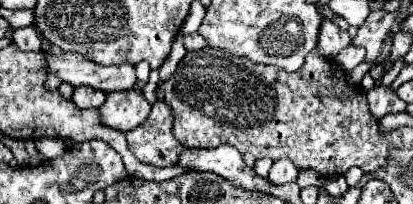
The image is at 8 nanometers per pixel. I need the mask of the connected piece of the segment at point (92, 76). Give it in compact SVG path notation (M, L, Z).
M66 51L60 57L46 53L46 75L56 75L74 87L90 85L106 93L132 89L136 85L134 65L122 63L104 67L98 63L90 63L90 59L74 51Z

